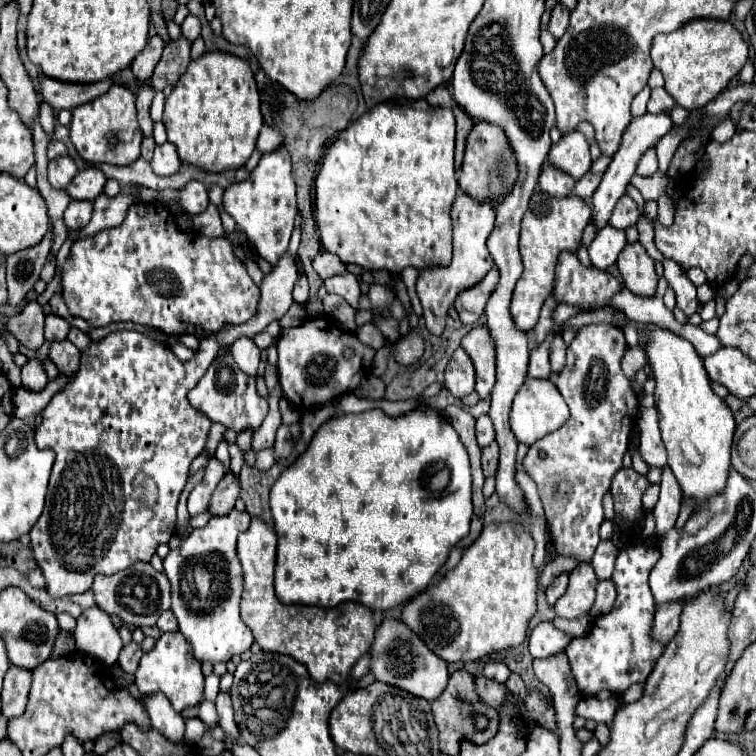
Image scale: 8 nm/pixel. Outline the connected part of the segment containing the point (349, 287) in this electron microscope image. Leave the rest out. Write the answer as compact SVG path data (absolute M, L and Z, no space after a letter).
M353 274L331 276L331 278L327 278L325 288L327 288L327 292L339 294L341 298L345 298L345 302L347 302L351 308L355 308L355 310L359 308L361 290L359 290L359 280L357 280L357 276L353 276Z

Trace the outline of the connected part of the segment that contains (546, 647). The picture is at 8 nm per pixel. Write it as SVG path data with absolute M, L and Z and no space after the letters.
M541 622L535 626L529 638L529 652L533 658L551 658L565 652L567 644L573 640L571 634L559 630L551 622Z

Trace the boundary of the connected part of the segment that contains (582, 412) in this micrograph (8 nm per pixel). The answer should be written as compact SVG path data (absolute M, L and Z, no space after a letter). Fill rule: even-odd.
M613 324L585 326L575 334L567 346L567 362L555 380L555 386L571 410L571 418L559 430L535 442L523 462L527 474L537 484L557 556L587 560L601 540L599 528L605 520L603 496L611 488L611 478L623 466L633 414L639 408L639 398L621 370L625 350L623 330ZM597 378L605 382L605 396L601 398L593 398Z

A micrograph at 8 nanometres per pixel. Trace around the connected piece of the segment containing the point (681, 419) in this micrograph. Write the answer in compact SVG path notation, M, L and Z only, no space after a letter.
M655 324L647 328L647 338L647 358L657 380L655 406L659 410L661 438L669 454L669 468L673 470L683 496L691 496L695 508L701 508L707 498L721 492L725 486L723 482L727 482L735 420L727 404L713 394L703 360L687 340Z

